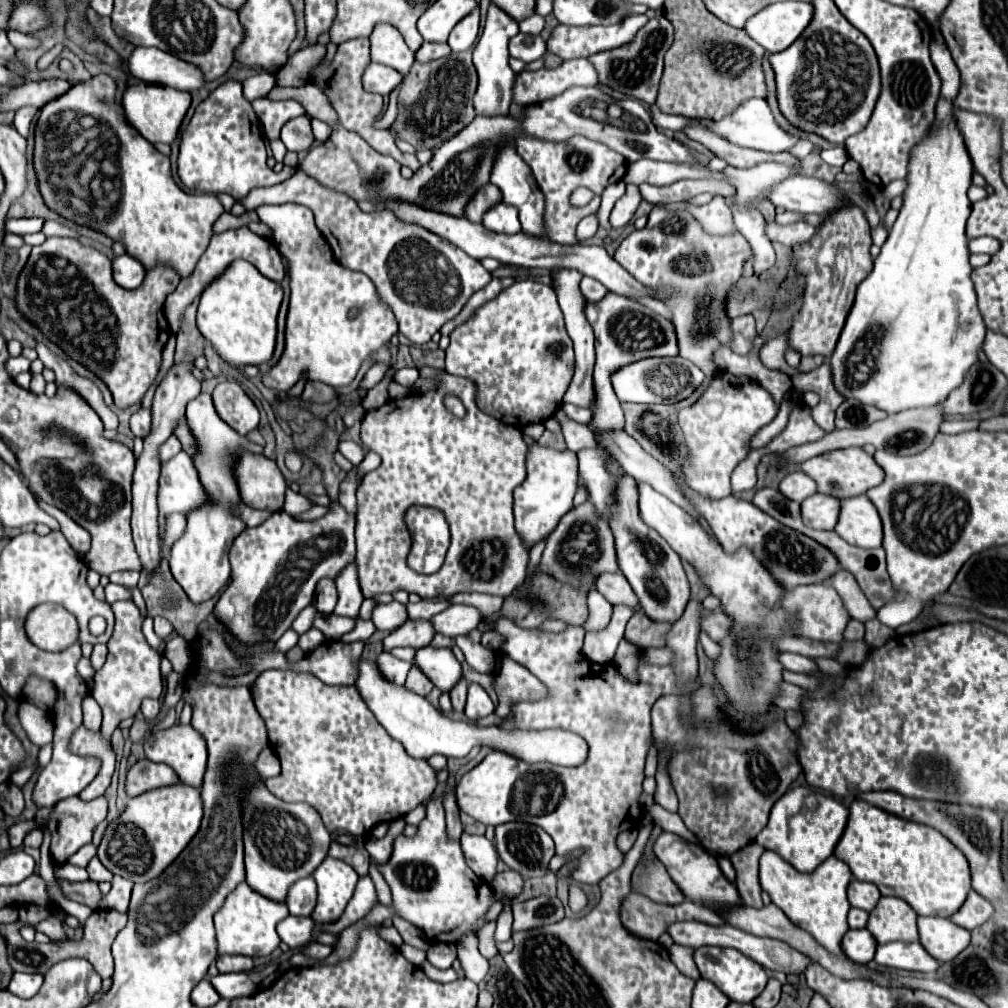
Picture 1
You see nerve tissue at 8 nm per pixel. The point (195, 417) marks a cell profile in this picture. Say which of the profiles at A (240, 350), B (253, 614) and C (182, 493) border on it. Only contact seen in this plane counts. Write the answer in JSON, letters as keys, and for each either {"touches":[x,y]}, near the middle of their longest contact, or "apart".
{"A":"apart","B":{"touches":[228,558]},"C":{"touches":[200,485]}}

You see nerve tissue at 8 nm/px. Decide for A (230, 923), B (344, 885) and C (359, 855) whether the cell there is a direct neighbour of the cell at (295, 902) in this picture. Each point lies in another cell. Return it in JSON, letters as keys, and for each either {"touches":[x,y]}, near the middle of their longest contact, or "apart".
{"A":{"touches":[286,907]},"B":{"touches":[316,894]},"C":"apart"}

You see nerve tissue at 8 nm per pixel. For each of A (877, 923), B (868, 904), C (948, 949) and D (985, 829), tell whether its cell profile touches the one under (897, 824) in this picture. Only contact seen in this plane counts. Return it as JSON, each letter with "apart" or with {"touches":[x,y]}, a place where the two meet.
{"A":{"touches":[904,901]},"B":{"touches":[870,883]},"C":{"touches":[932,915]},"D":{"touches":[925,825]}}

